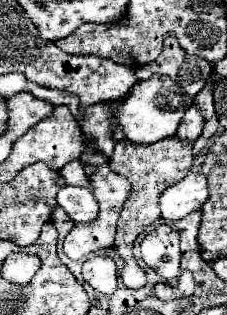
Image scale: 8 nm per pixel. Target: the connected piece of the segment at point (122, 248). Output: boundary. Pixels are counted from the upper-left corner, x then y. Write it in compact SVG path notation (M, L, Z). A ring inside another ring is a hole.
M177 135L167 137L163 141L151 143L151 145L137 145L137 143L117 143L113 157L109 159L109 167L123 175L125 179L129 179L131 183L131 193L123 205L123 211L119 215L119 223L117 223L117 235L115 235L115 251L117 255L123 259L123 271L121 271L121 279L127 287L143 287L145 285L145 271L143 267L137 265L135 255L133 255L133 243L135 239L149 227L153 225L159 217L159 197L161 193L173 185L175 181L181 181L189 169L193 165L193 153L191 147L181 143L177 139Z

